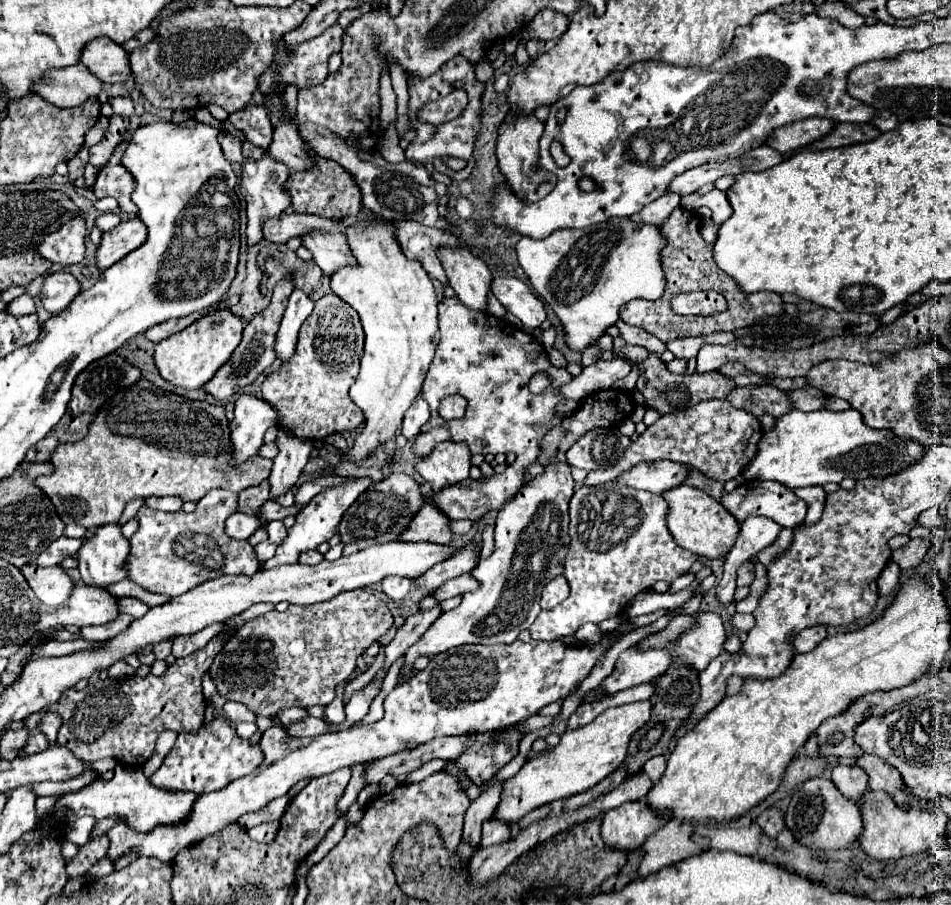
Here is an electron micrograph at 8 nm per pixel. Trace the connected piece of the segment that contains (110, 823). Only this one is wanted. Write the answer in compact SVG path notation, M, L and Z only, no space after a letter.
M98 819L92 833L90 833L90 839L96 839L100 835L106 835L108 829L112 829L114 825L120 825L120 819Z

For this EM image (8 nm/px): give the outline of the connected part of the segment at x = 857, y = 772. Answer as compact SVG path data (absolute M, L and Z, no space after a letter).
M838 765L838 767L834 767L832 781L842 791L842 795L852 799L854 803L860 803L862 795L866 795L866 791L870 791L868 775L856 765L850 765L850 767Z

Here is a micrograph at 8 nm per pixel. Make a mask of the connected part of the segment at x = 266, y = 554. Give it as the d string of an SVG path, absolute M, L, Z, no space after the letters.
M262 541L262 543L258 543L258 545L254 547L254 551L256 551L256 555L258 555L260 563L262 563L262 561L266 561L266 559L272 557L272 553L276 551L276 545L270 543L270 541Z

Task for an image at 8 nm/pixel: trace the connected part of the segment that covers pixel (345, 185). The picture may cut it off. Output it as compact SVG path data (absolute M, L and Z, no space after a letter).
M310 147L308 155L312 159L312 167L308 171L290 171L286 181L286 191L290 195L290 211L292 213L314 213L328 219L344 219L344 217L358 217L362 211L362 195L360 187L344 167L340 167L332 159L324 159L316 155Z

